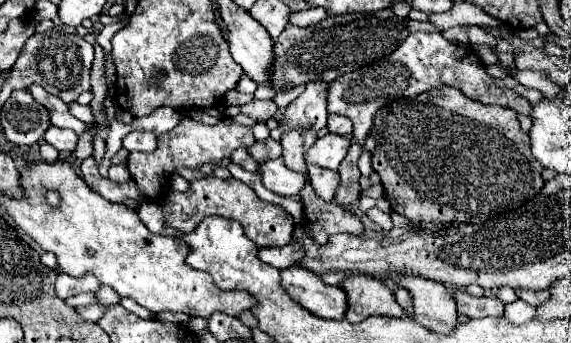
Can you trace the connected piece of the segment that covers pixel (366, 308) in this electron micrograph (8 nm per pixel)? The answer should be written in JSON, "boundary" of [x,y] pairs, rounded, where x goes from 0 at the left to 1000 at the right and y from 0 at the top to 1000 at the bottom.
{"boundary":[[[615,805],[594,828],[608,857],[608,915],[611,939],[632,939],[639,921],[713,921],[713,910],[695,886],[688,851],[657,810]]]}

